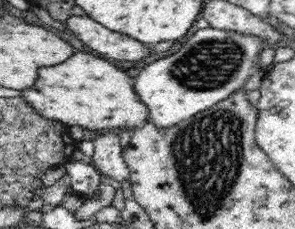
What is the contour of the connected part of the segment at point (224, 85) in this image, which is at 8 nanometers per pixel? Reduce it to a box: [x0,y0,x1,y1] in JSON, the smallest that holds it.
[134,29,264,128]

